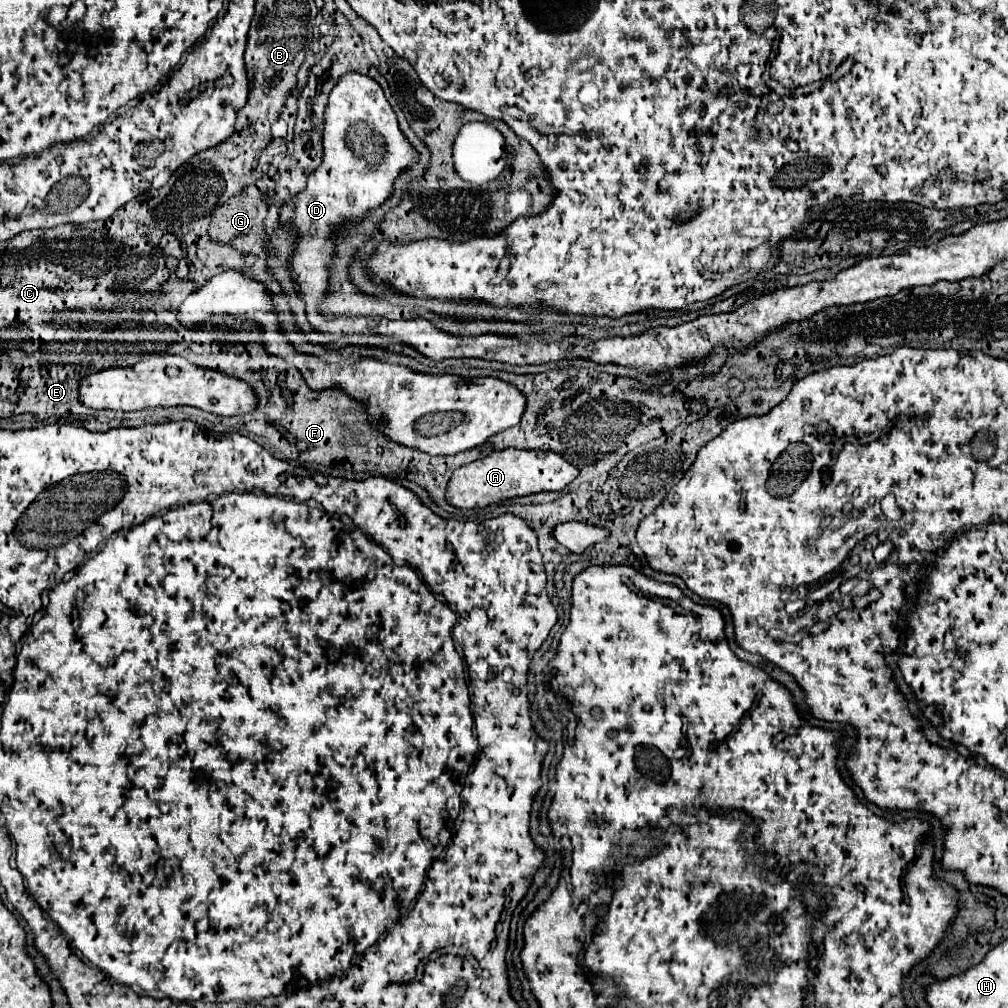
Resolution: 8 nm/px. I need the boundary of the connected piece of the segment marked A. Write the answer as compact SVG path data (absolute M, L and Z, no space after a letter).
M504 449L490 453L484 459L478 459L470 465L456 469L450 477L446 497L452 499L454 507L460 509L474 509L486 507L504 499L532 495L540 491L562 491L580 475L580 469L566 461L556 451L522 451L522 449Z

